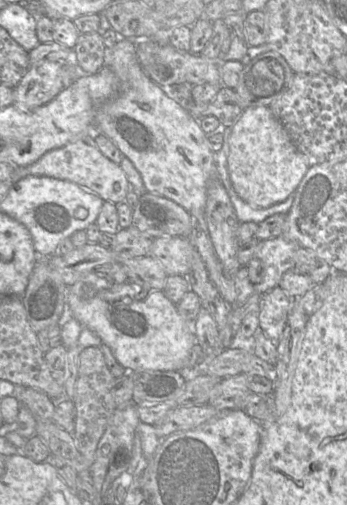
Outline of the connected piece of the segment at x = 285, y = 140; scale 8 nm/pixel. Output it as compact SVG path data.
M268 106L250 107L244 110L233 124L229 139L228 171L235 192L247 203L269 207L294 195L309 168L306 156L301 153L281 122Z

